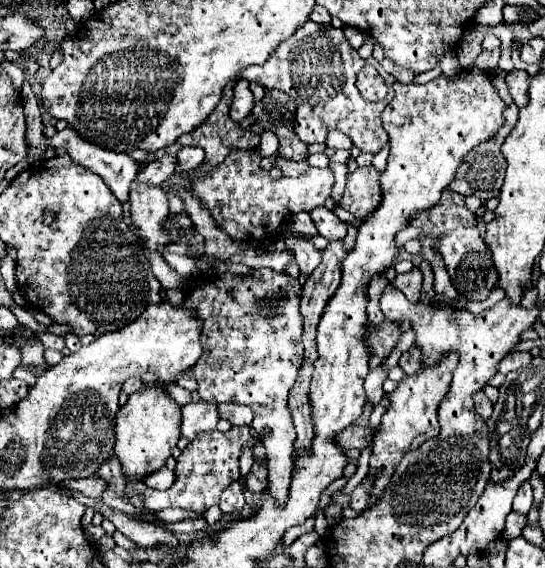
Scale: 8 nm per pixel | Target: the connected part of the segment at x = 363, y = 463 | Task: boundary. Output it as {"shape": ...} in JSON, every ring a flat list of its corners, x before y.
{"shape":[[363,448,363,450,361,450,361,456,359,456,359,460,357,460,357,470,355,470,355,474,347,480,347,484,345,484,345,488,343,488,341,492,351,494,351,492,355,490,355,486,363,480,363,476,367,474,367,468,369,468,369,456,371,456,371,448]]}

